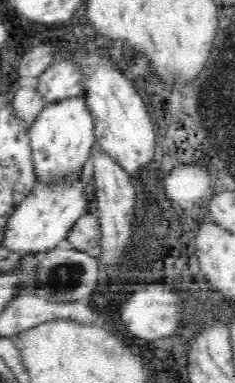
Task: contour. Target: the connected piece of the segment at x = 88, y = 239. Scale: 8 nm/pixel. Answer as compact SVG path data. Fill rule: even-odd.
M86 212L67 235L64 245L97 259L102 254L100 221L97 214Z

